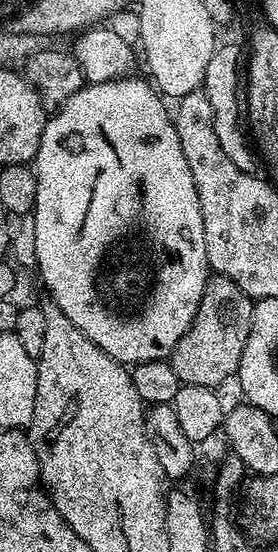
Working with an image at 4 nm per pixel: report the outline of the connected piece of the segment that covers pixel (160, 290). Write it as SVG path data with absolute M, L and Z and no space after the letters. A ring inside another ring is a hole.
M132 75L122 77L116 81L106 81L105 83L84 84L83 88L78 89L74 95L64 103L64 105L54 110L48 116L45 123L45 131L41 135L41 143L37 147L37 155L33 162L33 170L36 177L36 201L33 210L33 220L35 222L35 238L37 239L37 251L35 252L35 265L39 269L39 277L43 280L43 285L47 288L46 296L55 302L57 307L61 307L61 311L65 313L66 318L73 322L73 327L77 327L85 335L89 335L89 339L93 339L93 343L97 343L97 347L101 347L101 351L108 353L114 361L120 365L134 367L145 363L146 361L162 361L170 358L173 347L177 347L177 343L181 339L181 335L185 335L185 331L189 329L193 321L193 315L197 313L197 307L201 303L201 295L207 286L207 278L209 276L209 266L207 256L205 255L205 229L201 223L201 203L197 199L197 187L193 187L193 175L189 171L189 163L185 163L185 151L181 151L181 139L177 139L177 131L175 130L175 122L169 109L166 109L164 98L153 88L150 80L138 81L138 76Z

